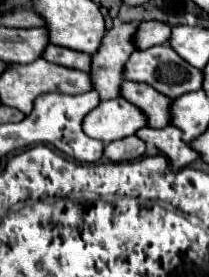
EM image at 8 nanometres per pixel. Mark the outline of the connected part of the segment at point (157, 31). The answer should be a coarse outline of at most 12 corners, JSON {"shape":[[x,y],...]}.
{"shape":[[141,22],[135,46],[147,50],[167,44],[171,26],[163,22]]}

